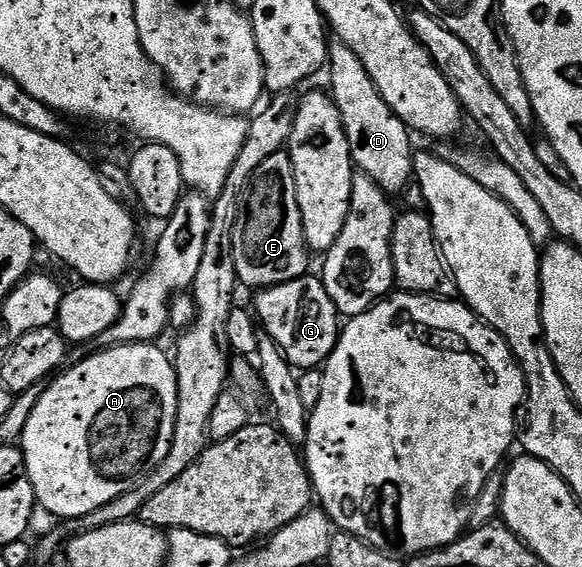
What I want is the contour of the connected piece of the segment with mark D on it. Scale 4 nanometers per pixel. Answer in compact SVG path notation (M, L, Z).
M334 42L329 45L328 72L329 68L330 88L328 87L328 92L334 97L334 104L340 110L340 118L344 122L344 134L348 134L350 158L354 162L355 169L361 175L372 178L372 182L376 182L376 186L380 186L388 194L405 193L406 189L410 187L414 175L415 153L410 152L410 139L412 139L410 129L392 111L388 102L384 102L384 98L380 94L380 90L376 90L368 70L364 70L364 62L360 62L360 58L356 58L354 51L346 44Z

